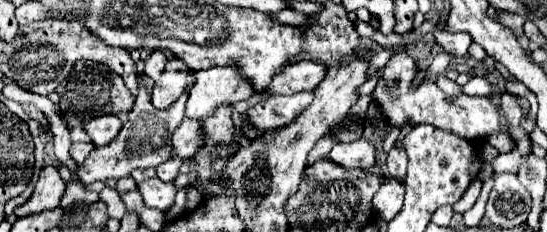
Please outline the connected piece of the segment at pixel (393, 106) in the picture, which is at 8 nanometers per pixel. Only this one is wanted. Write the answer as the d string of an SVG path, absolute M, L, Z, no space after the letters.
M395 52L385 68L381 70L381 78L371 92L371 102L383 110L387 120L391 120L391 128L401 128L403 124L431 124L441 130L449 130L461 138L475 140L475 138L487 138L493 132L499 130L499 108L493 100L485 96L447 96L443 90L439 90L433 82L425 80L415 90L411 88L415 78L415 60L407 52Z

